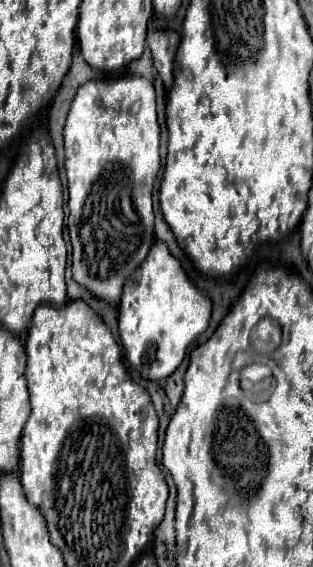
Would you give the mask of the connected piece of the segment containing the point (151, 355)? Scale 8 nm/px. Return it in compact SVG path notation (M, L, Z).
M157 241L149 251L149 257L143 261L141 269L137 269L135 281L125 283L125 293L119 303L119 335L125 347L127 361L145 379L151 381L167 379L185 359L187 347L207 329L209 317L211 317L211 299L189 281L181 263L169 253L167 245Z

